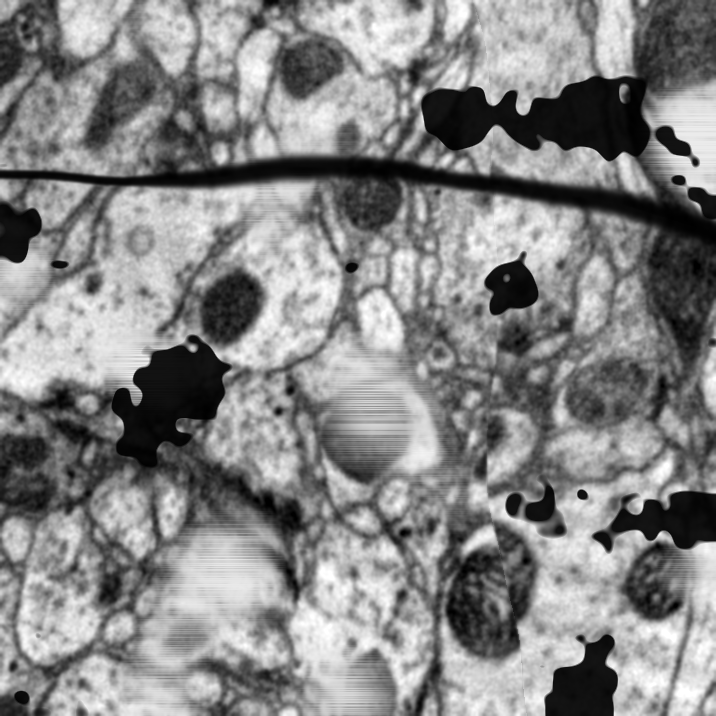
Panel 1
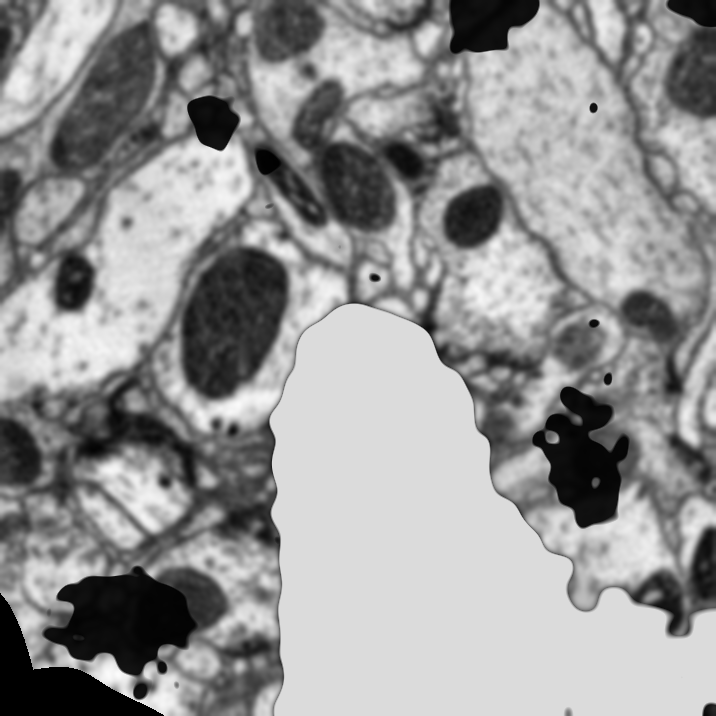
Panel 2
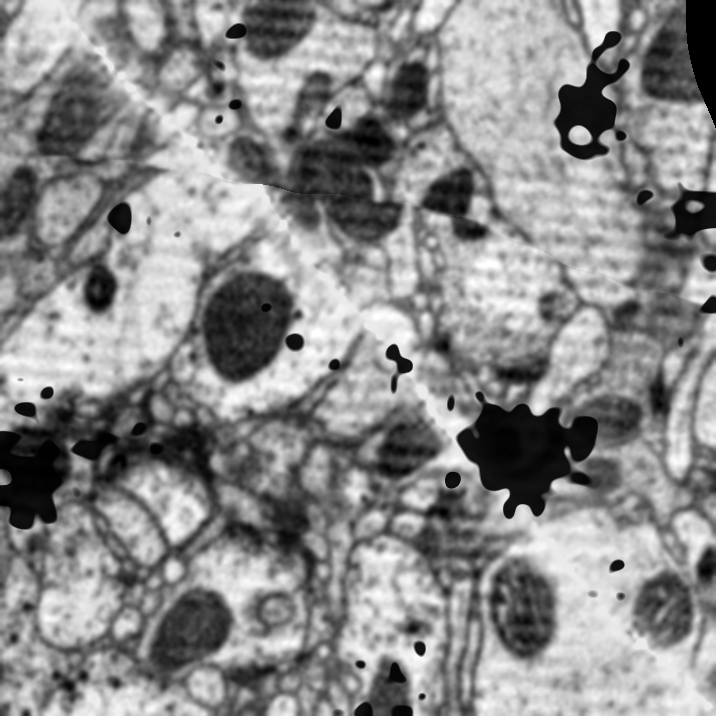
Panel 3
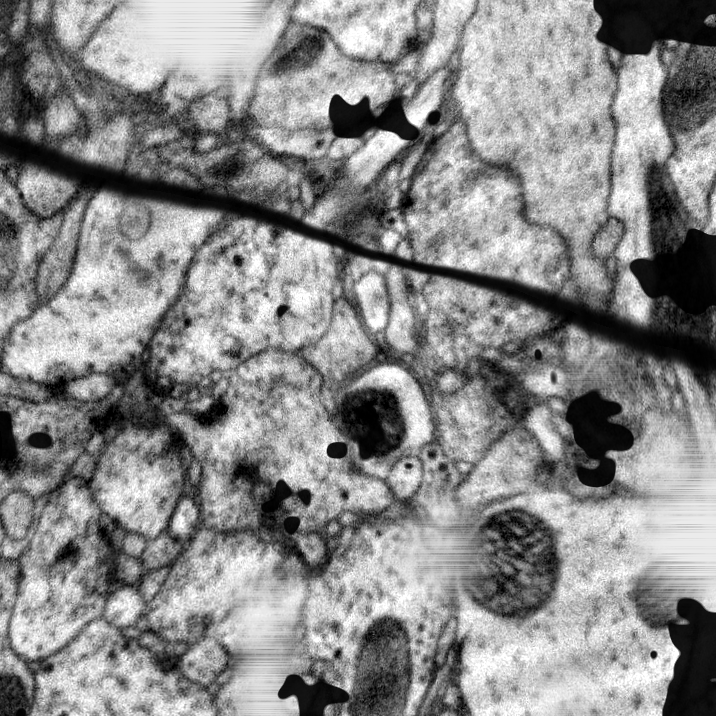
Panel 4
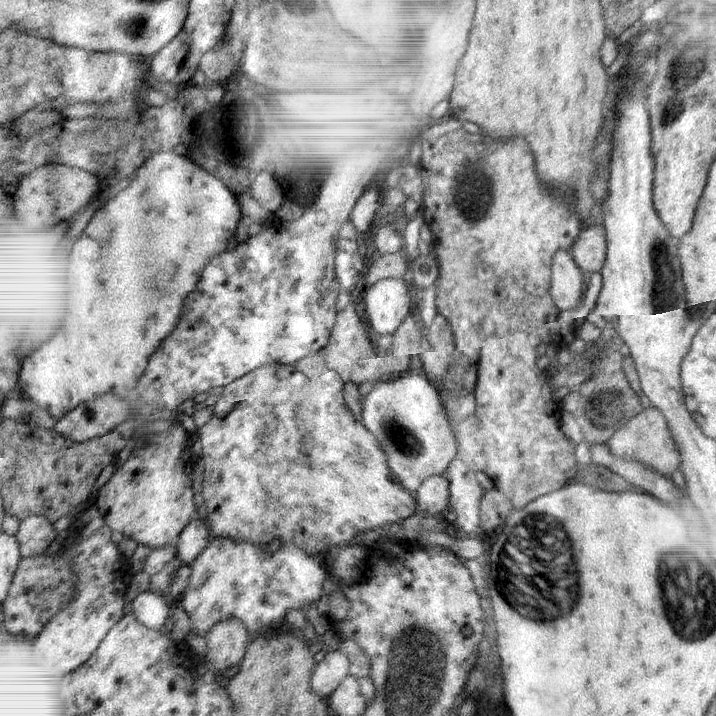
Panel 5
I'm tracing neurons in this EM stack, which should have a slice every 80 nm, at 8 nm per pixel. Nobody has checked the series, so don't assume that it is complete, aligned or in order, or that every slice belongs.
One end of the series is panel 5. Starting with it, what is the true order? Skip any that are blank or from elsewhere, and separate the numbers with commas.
5, 4, 1, 3, 2

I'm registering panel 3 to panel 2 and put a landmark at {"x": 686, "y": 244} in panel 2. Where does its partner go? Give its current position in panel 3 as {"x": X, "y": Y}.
{"x": 651, "y": 237}

